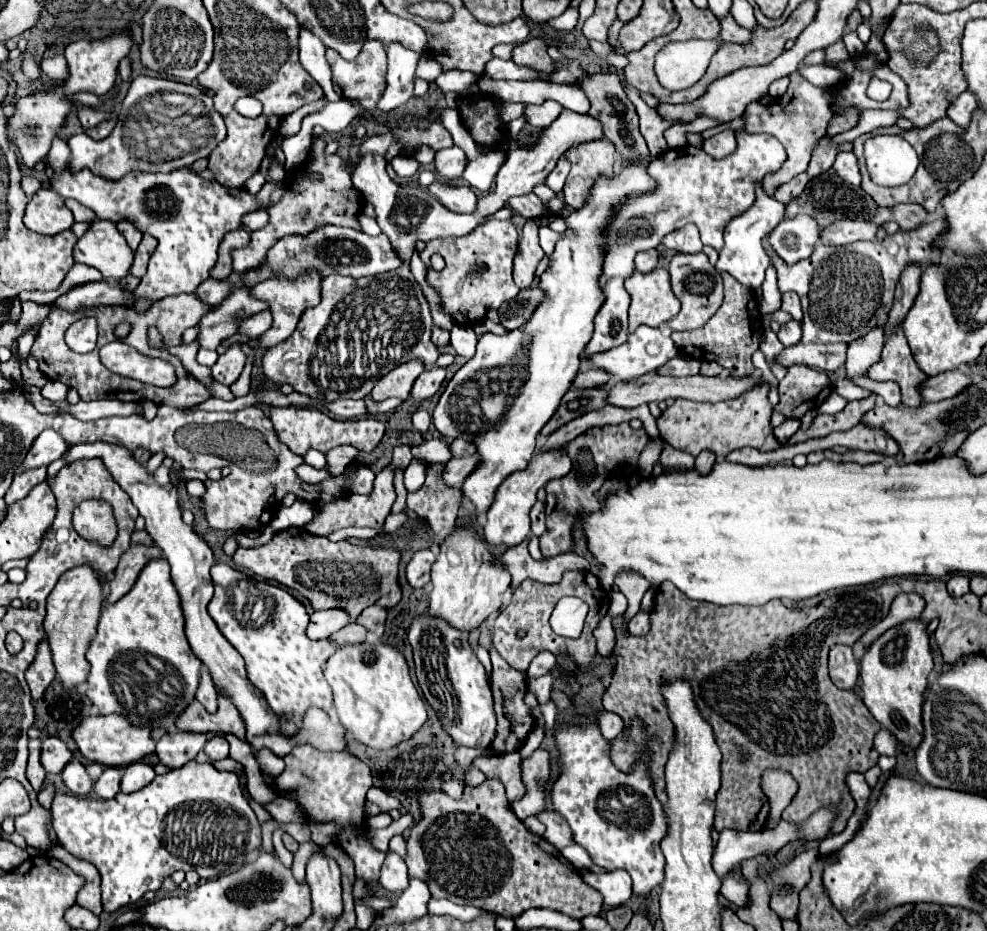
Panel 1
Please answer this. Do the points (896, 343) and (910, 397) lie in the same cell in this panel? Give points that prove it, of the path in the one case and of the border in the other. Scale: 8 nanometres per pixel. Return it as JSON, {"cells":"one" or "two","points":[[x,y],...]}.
{"cells":"one","points":[[897,366]]}

